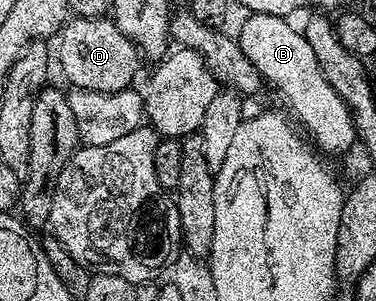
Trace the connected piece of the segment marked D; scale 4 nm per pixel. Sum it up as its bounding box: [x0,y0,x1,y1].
[54,16,142,92]

